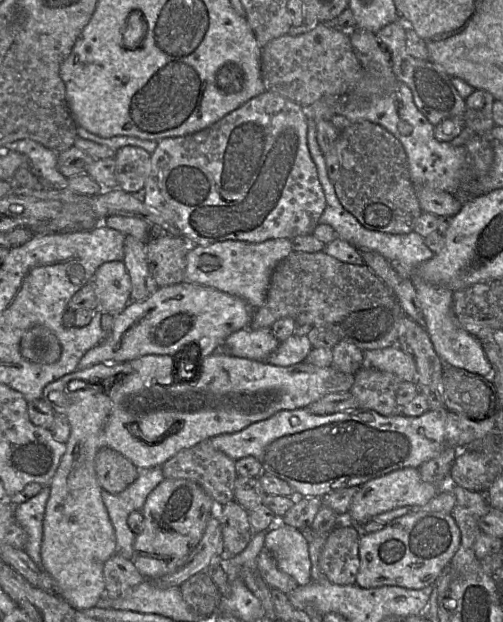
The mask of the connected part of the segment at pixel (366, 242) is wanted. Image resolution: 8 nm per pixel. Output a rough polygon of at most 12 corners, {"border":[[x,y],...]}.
{"border":[[307,118],[307,141],[326,206],[318,224],[360,252],[379,253],[408,277],[433,253],[412,231],[365,228],[340,203],[326,159]]}

